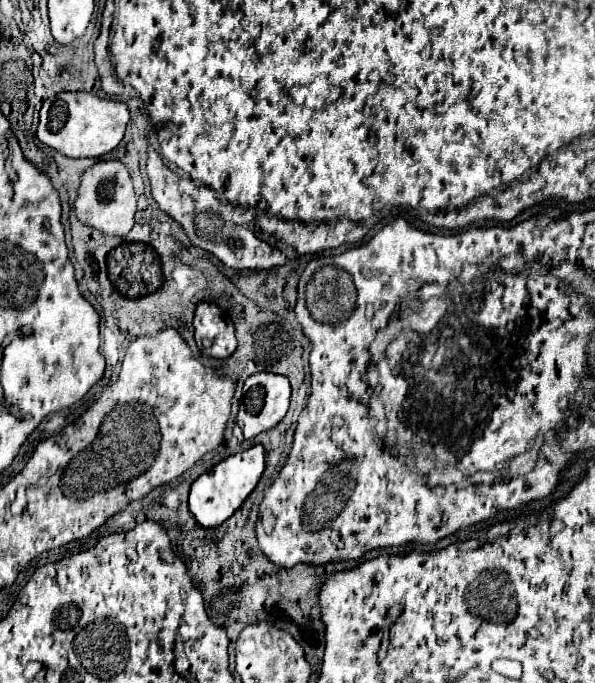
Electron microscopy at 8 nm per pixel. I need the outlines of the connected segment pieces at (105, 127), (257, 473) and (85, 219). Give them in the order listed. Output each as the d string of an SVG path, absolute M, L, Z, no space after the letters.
M63 91L45 99L41 107L37 137L41 143L67 157L101 157L113 151L123 139L129 121L129 109L115 99L101 99L85 91Z
M253 445L251 449L239 451L217 463L211 471L203 473L197 481L193 481L189 491L189 511L195 517L195 521L205 529L219 527L223 521L227 521L255 489L255 485L263 475L263 469L265 469L265 451L261 445Z
M97 161L81 175L81 185L75 199L75 215L81 223L107 233L107 235L127 235L133 227L133 217L137 209L137 199L127 167L117 161Z

